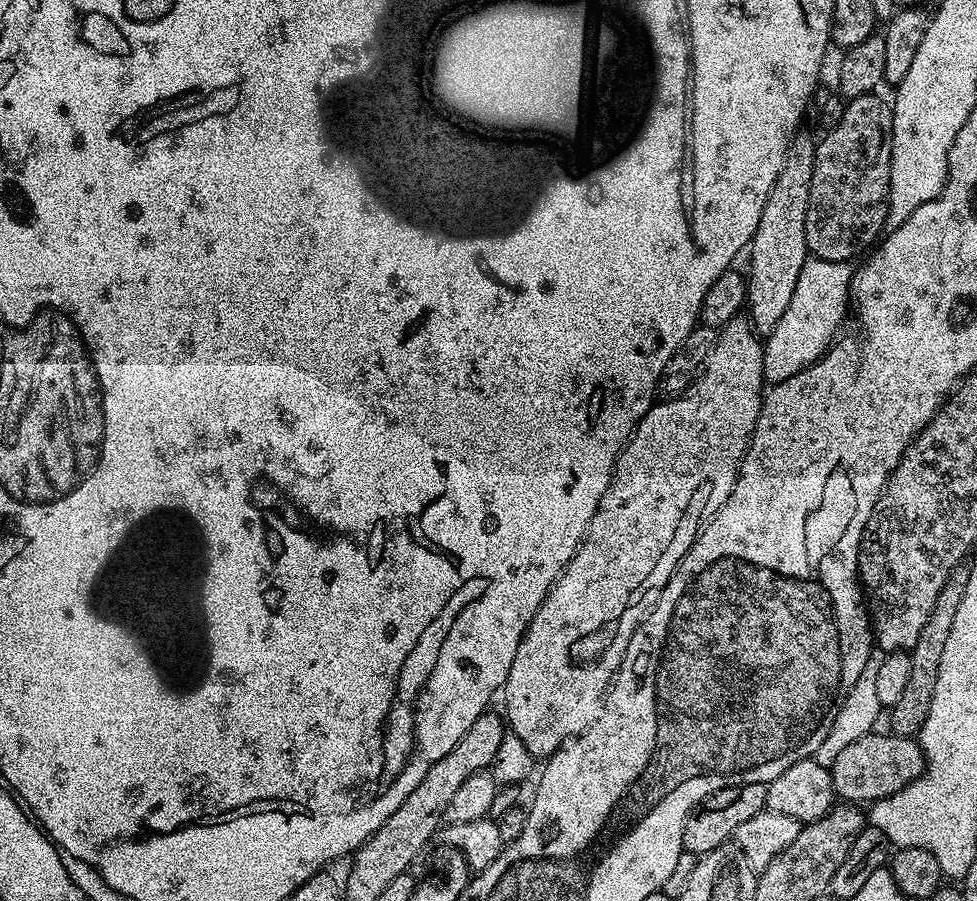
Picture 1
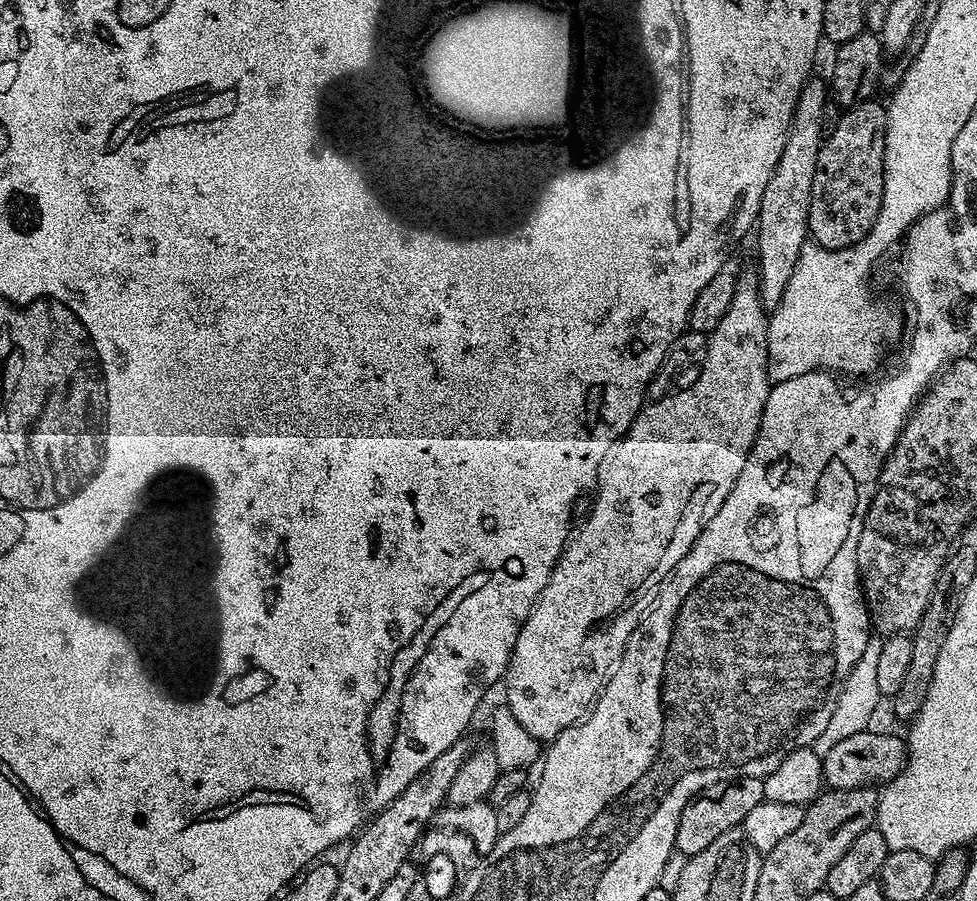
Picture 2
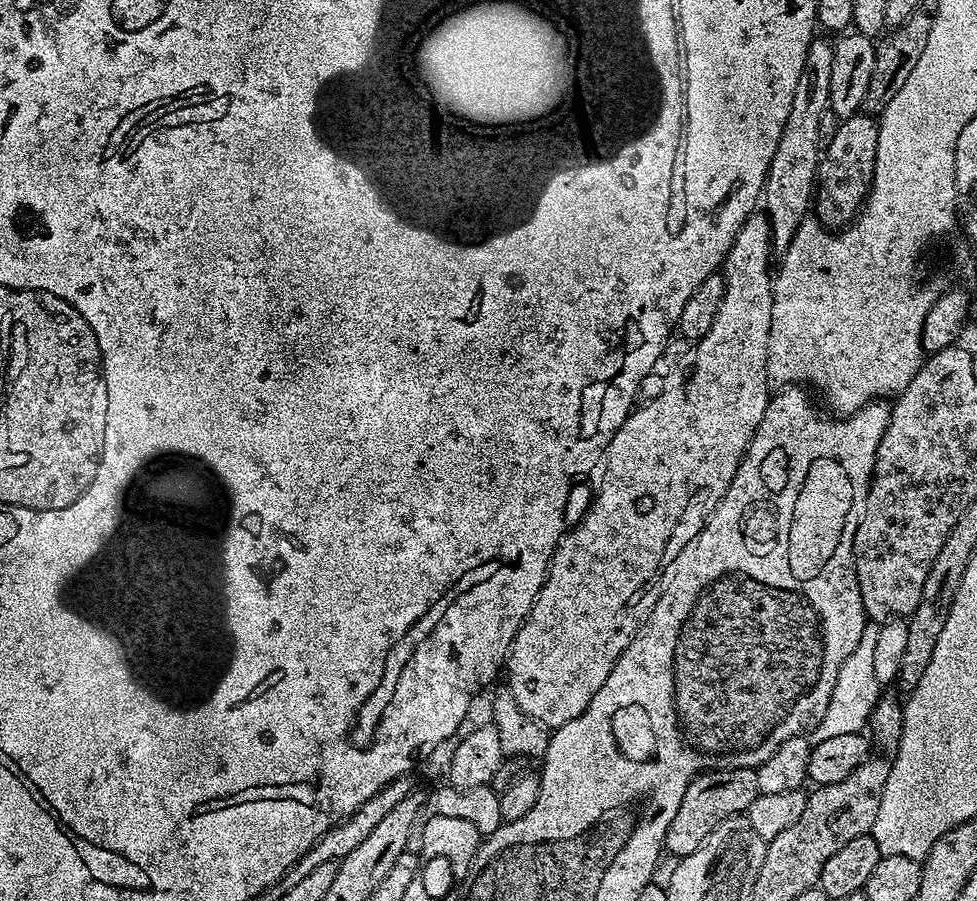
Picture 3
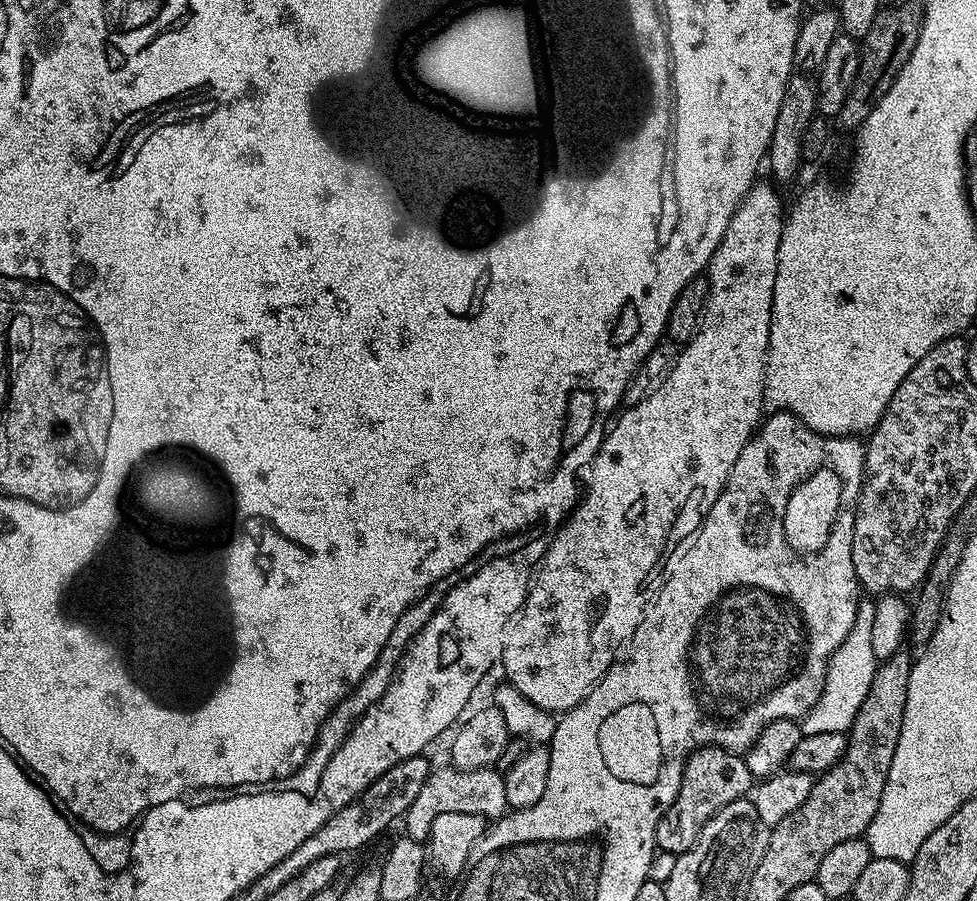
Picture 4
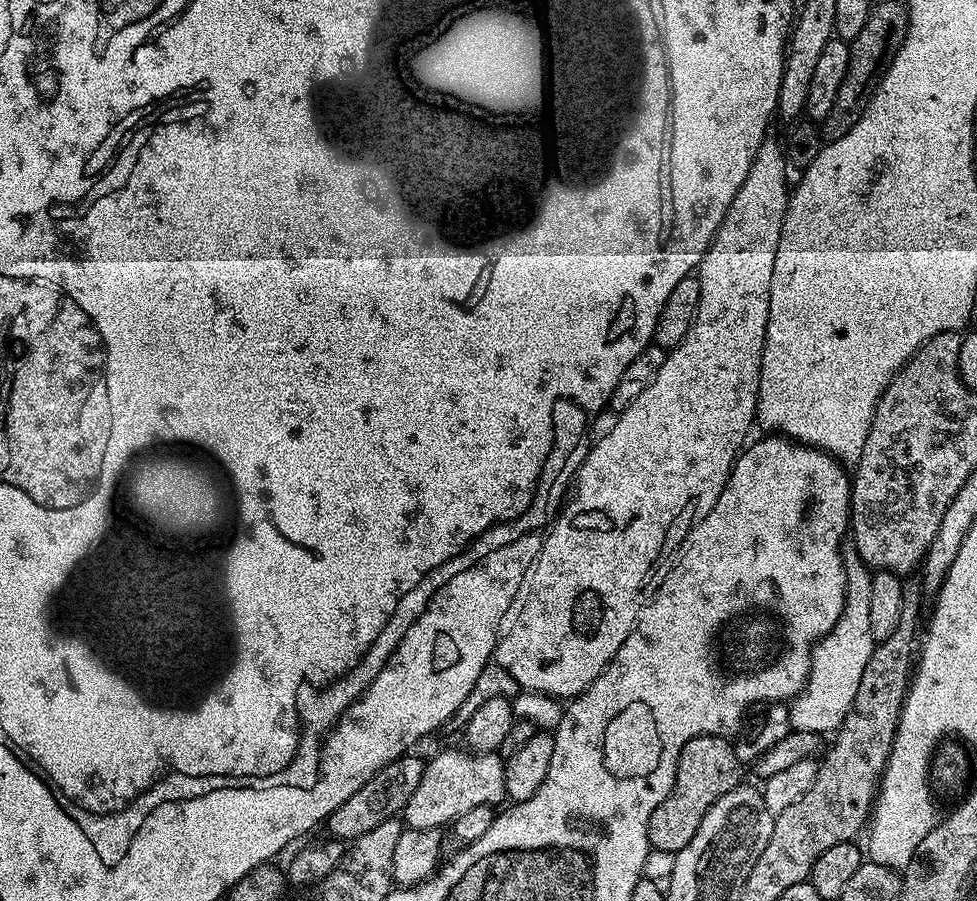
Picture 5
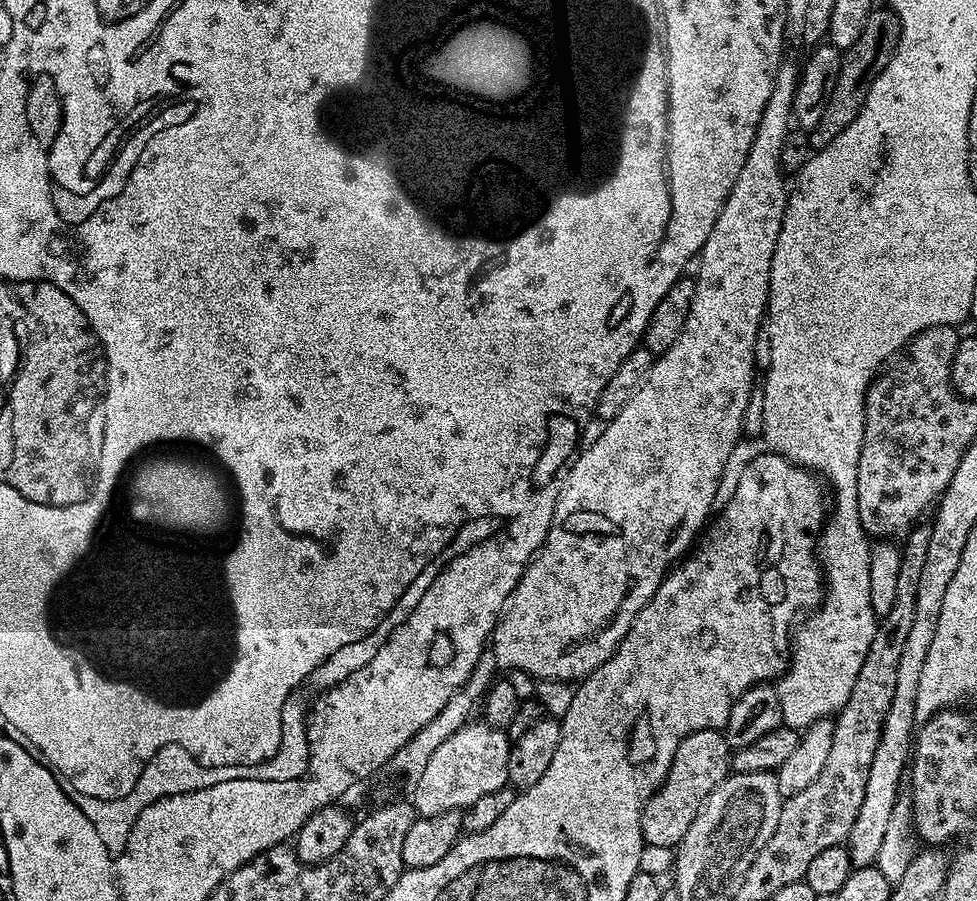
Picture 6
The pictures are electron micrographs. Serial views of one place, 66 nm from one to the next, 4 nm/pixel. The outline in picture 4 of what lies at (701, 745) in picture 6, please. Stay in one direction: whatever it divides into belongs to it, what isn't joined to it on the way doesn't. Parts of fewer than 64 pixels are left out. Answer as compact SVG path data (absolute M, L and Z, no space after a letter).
M697 748L684 764L678 798L674 798L670 810L666 810L658 822L657 849L677 854L690 850L694 842L698 842L706 822L710 822L710 818L714 818L722 806L730 806L730 802L745 799L753 787L754 777L743 755L727 752L725 748Z

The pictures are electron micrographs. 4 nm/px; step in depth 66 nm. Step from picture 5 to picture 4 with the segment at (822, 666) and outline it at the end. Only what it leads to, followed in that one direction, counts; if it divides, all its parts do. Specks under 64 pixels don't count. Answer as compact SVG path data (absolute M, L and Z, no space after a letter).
M861 599L858 614L846 642L834 650L826 670L826 682L818 702L799 721L803 735L847 733L868 693L868 681L874 678L878 661L872 648L871 631L874 627L875 603L871 599Z

